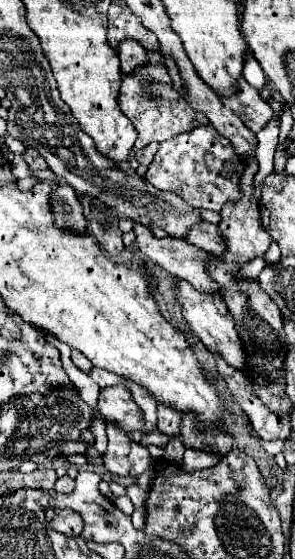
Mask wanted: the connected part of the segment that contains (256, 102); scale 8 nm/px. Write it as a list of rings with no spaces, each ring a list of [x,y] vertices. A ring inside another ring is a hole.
[[[241,78],[241,94],[237,94],[237,98],[221,98],[221,100],[255,134],[259,130],[263,130],[273,118],[277,118],[275,112],[273,112],[273,108],[267,102],[263,102],[261,96],[259,96],[259,92],[253,86],[249,86],[243,78]]]

